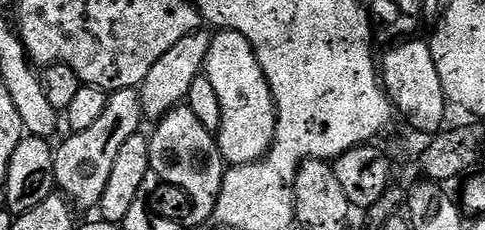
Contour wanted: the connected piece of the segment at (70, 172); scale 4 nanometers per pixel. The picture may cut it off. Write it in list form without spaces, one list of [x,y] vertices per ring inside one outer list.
[[[125,88],[109,93],[106,97],[104,114],[88,130],[70,132],[62,145],[54,148],[54,183],[57,191],[65,196],[75,209],[97,209],[100,198],[104,194],[104,186],[108,186],[108,177],[112,174],[112,166],[116,163],[116,154],[120,146],[132,138],[143,127],[142,94],[138,88]]]

